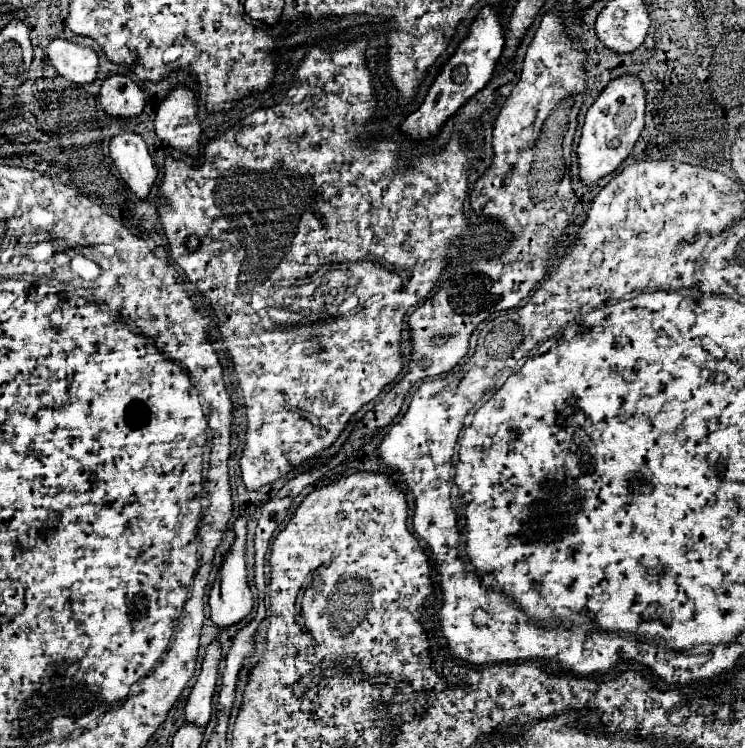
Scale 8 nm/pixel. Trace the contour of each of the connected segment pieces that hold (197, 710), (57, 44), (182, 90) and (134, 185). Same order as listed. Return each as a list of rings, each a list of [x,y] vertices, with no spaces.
[[[214,640],[206,648],[206,654],[202,660],[202,670],[186,700],[186,720],[194,722],[202,728],[208,724],[210,714],[212,714],[212,696],[216,690],[218,662],[220,662],[220,642]]]
[[[54,38],[48,44],[48,58],[56,72],[70,82],[92,82],[98,72],[98,56],[92,48],[80,46],[72,40]]]
[[[176,86],[158,104],[154,128],[162,142],[190,156],[198,156],[198,140],[202,126],[198,122],[198,106],[194,92],[188,86]]]
[[[120,130],[120,134],[110,140],[110,158],[114,160],[124,182],[140,198],[146,198],[150,186],[156,182],[158,168],[154,166],[142,136],[138,132]]]

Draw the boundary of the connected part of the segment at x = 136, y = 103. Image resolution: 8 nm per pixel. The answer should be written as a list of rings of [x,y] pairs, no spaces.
[[[110,74],[100,88],[100,104],[108,116],[138,116],[146,102],[146,92],[128,74]]]

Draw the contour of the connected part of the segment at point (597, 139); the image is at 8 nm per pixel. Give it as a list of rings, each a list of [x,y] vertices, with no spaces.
[[[620,74],[608,82],[606,90],[600,92],[586,114],[580,144],[576,150],[580,162],[580,178],[584,184],[596,184],[602,176],[614,172],[632,152],[644,128],[644,106],[646,90],[636,74]]]

